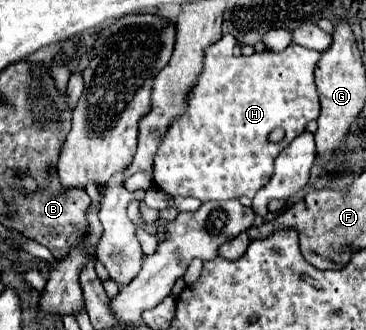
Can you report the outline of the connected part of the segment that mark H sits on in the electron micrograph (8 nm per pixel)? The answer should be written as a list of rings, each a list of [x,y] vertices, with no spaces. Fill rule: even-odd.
[[[224,34],[221,41],[211,45],[205,53],[203,73],[189,97],[189,109],[183,117],[171,123],[167,135],[159,143],[155,153],[155,183],[171,195],[197,197],[201,203],[207,201],[225,201],[231,197],[249,197],[257,193],[259,187],[267,183],[273,171],[275,157],[305,131],[305,125],[319,117],[319,95],[313,79],[313,69],[319,61],[319,53],[297,43],[291,43],[285,51],[261,51],[249,57],[235,57],[233,49],[236,39]],[[281,127],[285,137],[279,143],[269,141],[269,133]]]

